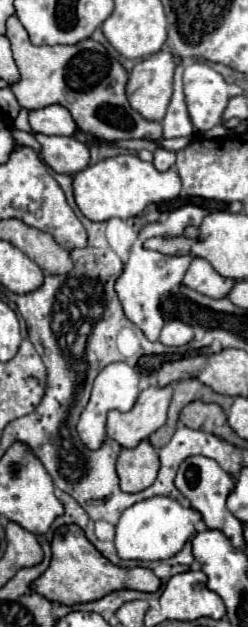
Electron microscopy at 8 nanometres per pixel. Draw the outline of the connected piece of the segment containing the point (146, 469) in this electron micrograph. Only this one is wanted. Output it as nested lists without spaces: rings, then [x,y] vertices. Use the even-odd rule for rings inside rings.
[[[144,439],[134,449],[122,449],[116,461],[120,489],[124,493],[138,493],[150,487],[158,475],[160,459],[156,449]]]

